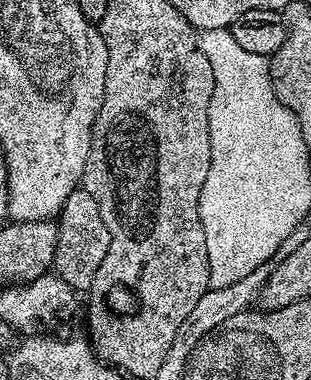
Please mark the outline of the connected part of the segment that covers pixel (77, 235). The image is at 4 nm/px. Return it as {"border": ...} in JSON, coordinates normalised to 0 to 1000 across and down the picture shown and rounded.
{"border":[[[267,497],[225,508],[225,518],[212,518],[212,539],[199,539],[180,600],[186,645],[174,695],[177,721],[248,768],[280,768],[302,739],[302,718],[315,718],[315,697],[328,697],[328,676],[341,676],[360,642],[354,603],[341,603],[341,582],[328,582],[315,529],[302,529],[302,518],[289,518],[289,508]]]}

